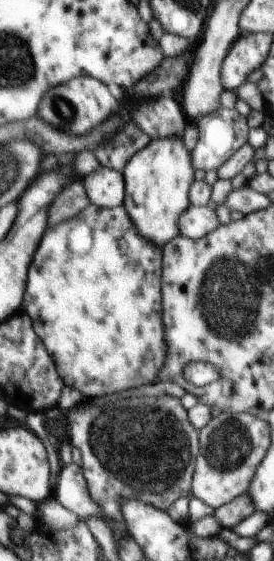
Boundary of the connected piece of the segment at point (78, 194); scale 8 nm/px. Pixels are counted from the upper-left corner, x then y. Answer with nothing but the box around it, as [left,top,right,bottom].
[48,181,91,227]

